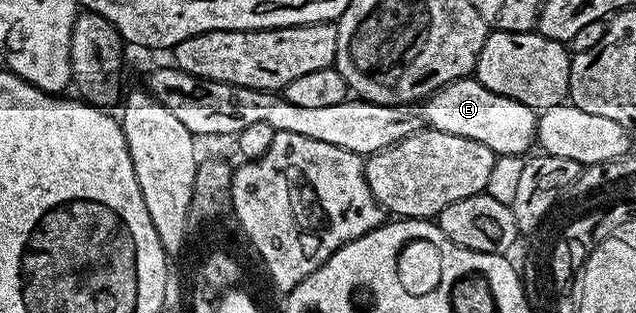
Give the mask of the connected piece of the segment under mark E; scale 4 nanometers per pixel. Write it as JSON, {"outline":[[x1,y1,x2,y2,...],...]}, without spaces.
{"outline":[[475,77,459,78,457,82,451,82,443,86,441,90,435,90,429,98,425,98,419,107,418,113,425,127,438,132,450,132,454,136,466,136,466,140,478,140,478,144,486,144,497,154,527,155,528,149,536,142,537,111,532,110,526,104,522,104,513,98,502,96,498,92,490,92]]}

